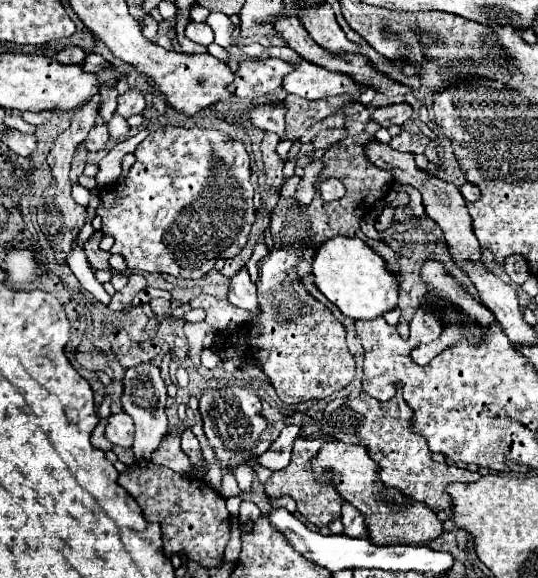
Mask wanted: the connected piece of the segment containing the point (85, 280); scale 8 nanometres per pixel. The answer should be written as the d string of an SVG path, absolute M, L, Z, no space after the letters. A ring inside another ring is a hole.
M75 243L73 251L71 251L69 257L67 257L67 265L71 267L73 275L79 279L79 283L83 285L85 291L89 291L99 303L103 303L103 305L109 303L109 299L111 299L109 293L107 293L107 291L103 289L103 285L95 279L95 273L93 273L93 269L89 267L89 261L87 261L83 249L81 249L77 243Z

